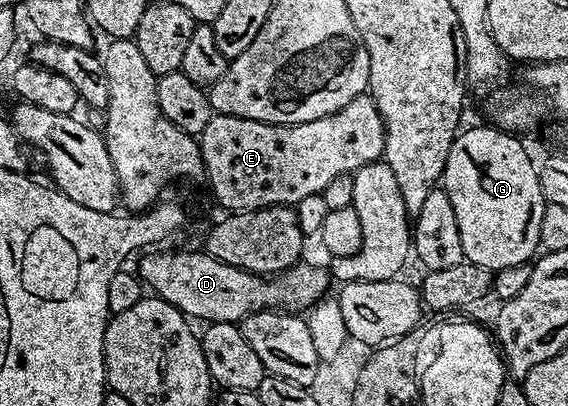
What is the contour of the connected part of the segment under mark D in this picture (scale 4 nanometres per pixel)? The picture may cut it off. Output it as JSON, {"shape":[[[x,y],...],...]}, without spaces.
{"shape":[[[155,249],[150,253],[144,254],[137,266],[137,274],[148,288],[151,287],[156,296],[165,301],[169,301],[169,305],[173,305],[184,315],[195,319],[207,319],[208,324],[213,323],[233,323],[238,324],[245,317],[249,317],[255,311],[264,309],[282,309],[292,313],[303,313],[315,306],[320,299],[328,294],[327,286],[333,283],[332,276],[329,274],[328,268],[314,267],[311,263],[300,261],[289,270],[270,277],[266,275],[254,275],[245,269],[237,269],[233,265],[225,265],[221,261],[217,261],[212,257],[199,251],[163,251],[167,249]]]}

